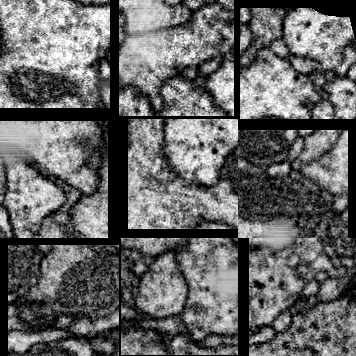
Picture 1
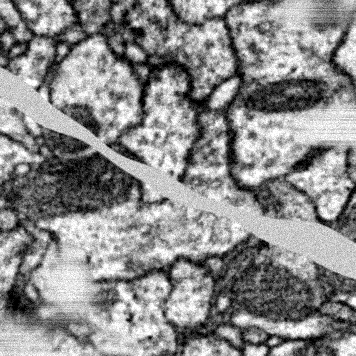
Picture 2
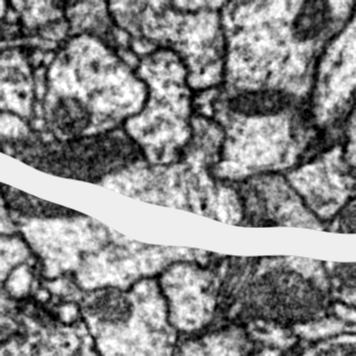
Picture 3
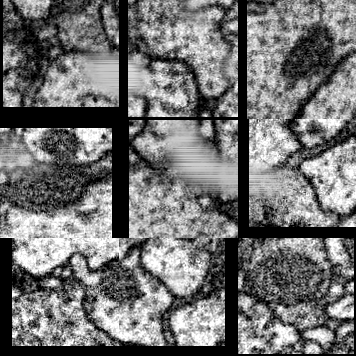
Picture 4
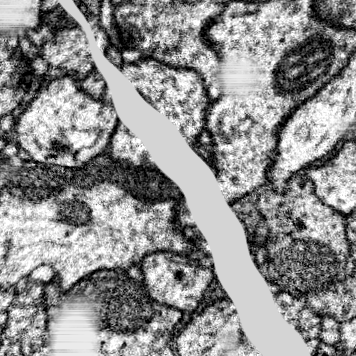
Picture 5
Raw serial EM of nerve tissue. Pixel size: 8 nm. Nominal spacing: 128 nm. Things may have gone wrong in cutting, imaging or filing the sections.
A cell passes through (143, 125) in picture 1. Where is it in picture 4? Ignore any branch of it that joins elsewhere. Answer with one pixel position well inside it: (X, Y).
(100, 220)

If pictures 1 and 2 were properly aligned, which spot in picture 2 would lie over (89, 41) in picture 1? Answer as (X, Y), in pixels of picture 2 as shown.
(263, 43)

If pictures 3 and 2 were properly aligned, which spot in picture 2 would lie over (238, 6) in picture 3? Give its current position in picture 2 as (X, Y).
(242, 5)

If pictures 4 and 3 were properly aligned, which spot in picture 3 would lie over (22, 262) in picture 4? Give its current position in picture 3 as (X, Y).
(10, 281)

